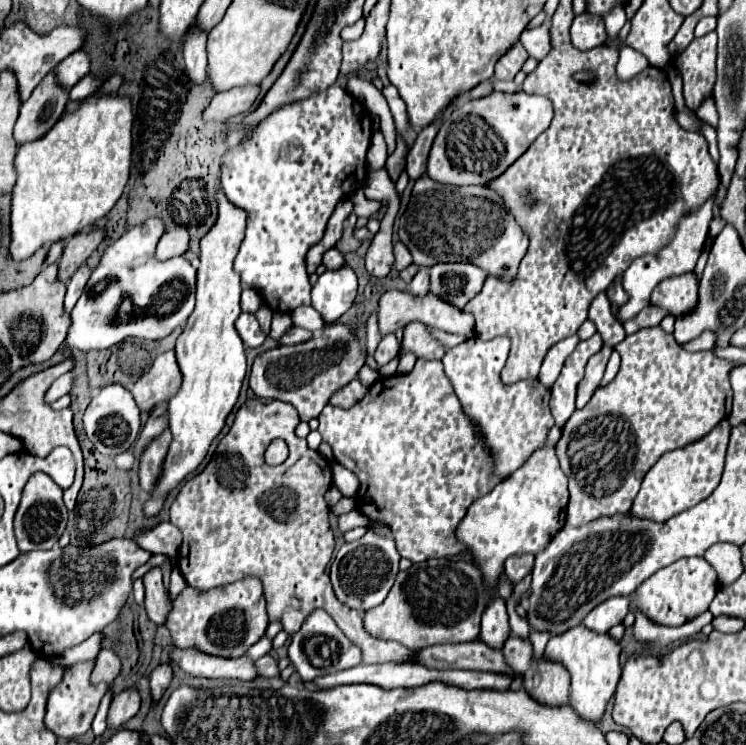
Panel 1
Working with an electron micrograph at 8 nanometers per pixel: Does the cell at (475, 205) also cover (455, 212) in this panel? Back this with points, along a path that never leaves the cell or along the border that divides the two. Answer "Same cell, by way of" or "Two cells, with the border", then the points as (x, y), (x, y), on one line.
Same cell, by way of (464, 202)

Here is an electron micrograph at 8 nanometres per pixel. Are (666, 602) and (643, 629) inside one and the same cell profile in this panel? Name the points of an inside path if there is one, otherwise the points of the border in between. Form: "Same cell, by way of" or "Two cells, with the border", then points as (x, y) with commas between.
Two cells, with the border (636, 616), (645, 616), (647, 619), (652, 620), (653, 623), (657, 623), (657, 625), (678, 627), (683, 625), (683, 623), (692, 621), (705, 611)

